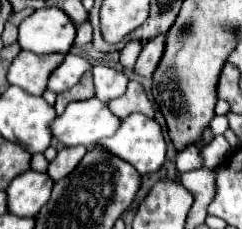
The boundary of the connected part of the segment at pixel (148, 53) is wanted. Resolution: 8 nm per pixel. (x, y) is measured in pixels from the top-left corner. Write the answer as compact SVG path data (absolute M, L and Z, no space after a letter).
M159 35L143 47L143 51L139 53L139 59L135 63L135 73L139 73L141 77L147 77L147 79L153 75L159 59L163 55L163 41L165 41L165 37Z

